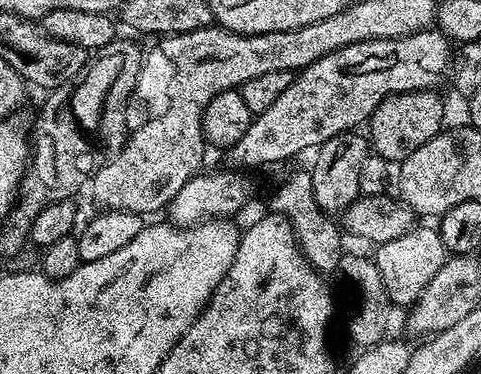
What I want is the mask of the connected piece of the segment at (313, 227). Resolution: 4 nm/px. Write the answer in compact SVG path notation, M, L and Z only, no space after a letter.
M310 173L289 175L276 188L275 195L271 198L271 206L275 209L272 211L278 217L284 218L291 225L291 230L295 233L295 242L299 245L299 251L307 257L312 268L324 276L334 275L338 271L339 261L342 260L345 253L344 235L341 233L336 219L323 213L317 204L313 196Z

